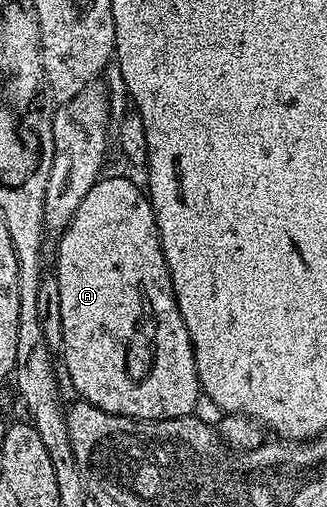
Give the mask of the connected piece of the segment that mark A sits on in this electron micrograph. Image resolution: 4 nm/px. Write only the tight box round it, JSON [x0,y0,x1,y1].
[56,178,200,419]

